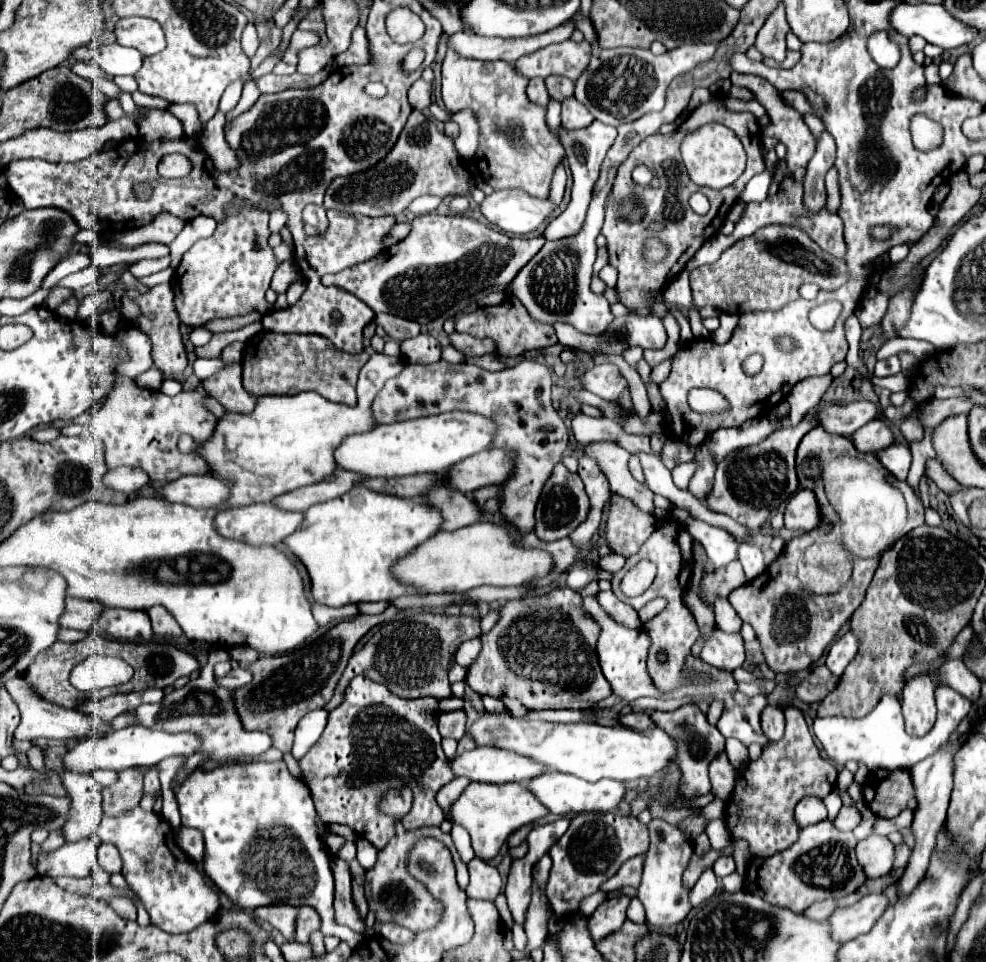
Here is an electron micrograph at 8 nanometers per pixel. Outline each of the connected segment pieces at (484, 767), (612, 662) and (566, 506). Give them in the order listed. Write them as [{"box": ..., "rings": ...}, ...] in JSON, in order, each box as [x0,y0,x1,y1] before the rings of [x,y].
[{"box":[449,748,543,782],"rings":[[[475,748],[449,760],[453,776],[465,776],[471,782],[523,782],[531,776],[543,774],[543,768],[527,756],[515,756],[515,752],[503,752],[503,748]]]},{"box":[583,596,657,700],"rings":[[[595,596],[583,598],[583,612],[591,616],[601,632],[597,638],[597,656],[599,656],[599,666],[611,684],[613,692],[623,696],[625,700],[637,700],[641,696],[653,696],[657,692],[651,676],[647,674],[647,650],[649,650],[649,636],[645,630],[629,630],[629,628],[619,628],[619,624],[613,624],[613,620],[599,610],[599,604],[595,604]]]},{"box":[535,464,591,542],"rings":[[[557,464],[551,478],[547,480],[547,484],[541,492],[539,502],[537,502],[537,512],[535,512],[535,518],[537,518],[535,534],[537,534],[537,538],[543,542],[555,542],[555,540],[567,538],[581,522],[587,520],[589,508],[591,508],[589,496],[583,488],[579,474],[569,472],[563,464]]]}]

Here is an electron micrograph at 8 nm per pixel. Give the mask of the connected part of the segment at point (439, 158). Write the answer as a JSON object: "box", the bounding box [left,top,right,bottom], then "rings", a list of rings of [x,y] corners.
{"box":[325,110,475,216],"rings":[[[413,110],[395,146],[381,162],[365,172],[339,176],[329,184],[325,192],[325,208],[339,208],[339,212],[363,216],[397,216],[423,194],[441,198],[459,196],[469,194],[469,188],[473,186],[475,180],[455,152],[453,140],[439,132],[423,112]]]}

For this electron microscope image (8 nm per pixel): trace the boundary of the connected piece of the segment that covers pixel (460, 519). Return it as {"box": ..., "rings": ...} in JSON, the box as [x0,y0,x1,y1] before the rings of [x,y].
{"box":[425,488,483,530],"rings":[[[431,488],[431,492],[425,496],[425,502],[439,508],[443,516],[441,530],[457,530],[483,520],[483,514],[473,498],[461,494],[459,490]]]}

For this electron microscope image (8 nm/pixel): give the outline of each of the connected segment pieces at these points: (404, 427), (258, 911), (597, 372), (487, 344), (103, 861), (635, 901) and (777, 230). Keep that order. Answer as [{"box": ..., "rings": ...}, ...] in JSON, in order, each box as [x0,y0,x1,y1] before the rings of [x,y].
[{"box":[335,412,495,478],"rings":[[[447,412],[393,424],[375,424],[369,432],[347,436],[335,450],[335,462],[339,468],[369,478],[395,478],[419,472],[435,474],[463,458],[487,450],[493,434],[495,424],[471,412]]]},{"box":[253,904,297,942],"rings":[[[277,904],[277,906],[261,906],[255,908],[253,914],[265,922],[269,922],[273,928],[277,928],[289,942],[293,942],[295,934],[295,916],[297,908],[291,908],[287,904]]]},{"box":[581,366,627,400],"rings":[[[595,366],[581,376],[581,386],[603,400],[617,400],[621,390],[627,388],[627,380],[615,366]]]},{"box":[449,332,497,356],"rings":[[[459,332],[449,334],[449,342],[451,342],[451,346],[455,346],[465,356],[481,356],[481,354],[497,352],[497,348],[491,340],[475,340],[473,336],[459,334]]]},{"box":[99,844,121,874],"rings":[[[101,844],[99,846],[99,864],[109,872],[109,874],[115,874],[115,872],[121,872],[121,854],[119,850],[113,846],[113,844]]]},{"box":[626,897,645,923],"rings":[[[637,897],[631,899],[626,915],[628,919],[635,923],[645,922],[645,909]]]},{"box":[691,224,847,314],"rings":[[[773,224],[759,228],[753,236],[737,240],[711,266],[691,272],[691,290],[697,306],[713,306],[721,312],[741,314],[757,310],[781,310],[785,304],[799,300],[799,288],[815,282],[823,290],[837,290],[837,280],[847,280],[847,264],[821,250],[807,232],[795,226]]]}]

